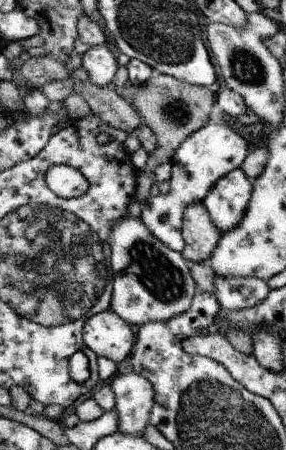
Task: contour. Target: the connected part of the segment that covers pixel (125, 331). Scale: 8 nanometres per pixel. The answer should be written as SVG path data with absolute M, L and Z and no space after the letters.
M112 310L89 315L83 340L98 356L120 364L134 350L134 332L127 321Z

